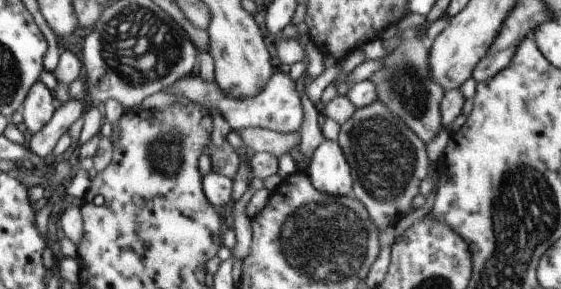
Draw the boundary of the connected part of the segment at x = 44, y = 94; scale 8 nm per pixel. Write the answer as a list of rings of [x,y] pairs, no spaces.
[[[38,81],[33,85],[28,99],[22,108],[22,121],[26,125],[27,136],[40,131],[45,125],[53,119],[57,112],[58,102],[48,87]]]

